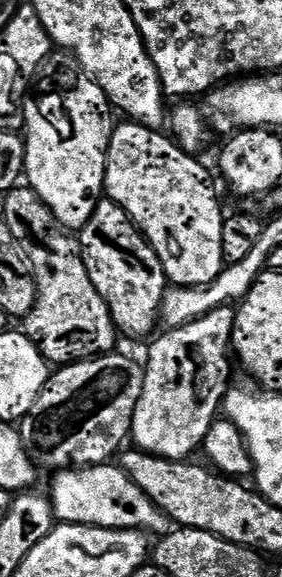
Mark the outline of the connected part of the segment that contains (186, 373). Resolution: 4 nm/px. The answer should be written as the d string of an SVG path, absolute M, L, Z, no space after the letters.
M223 305L177 329L164 331L149 347L142 395L134 411L130 434L135 448L171 461L183 461L203 446L206 431L218 420L224 395L230 388L228 353L230 357L234 326L236 309Z

